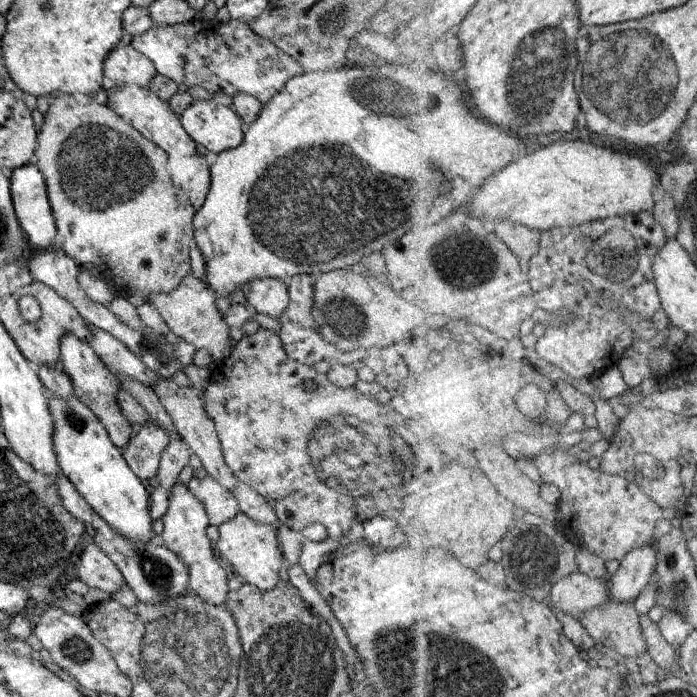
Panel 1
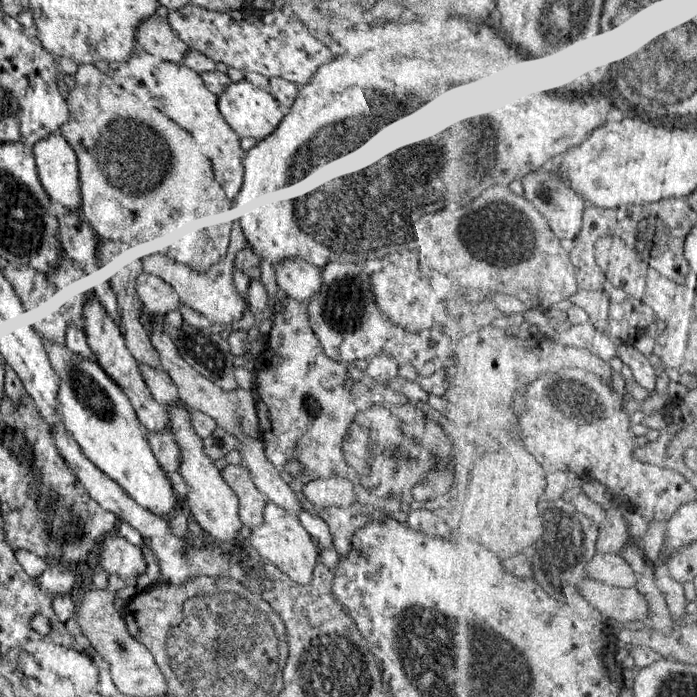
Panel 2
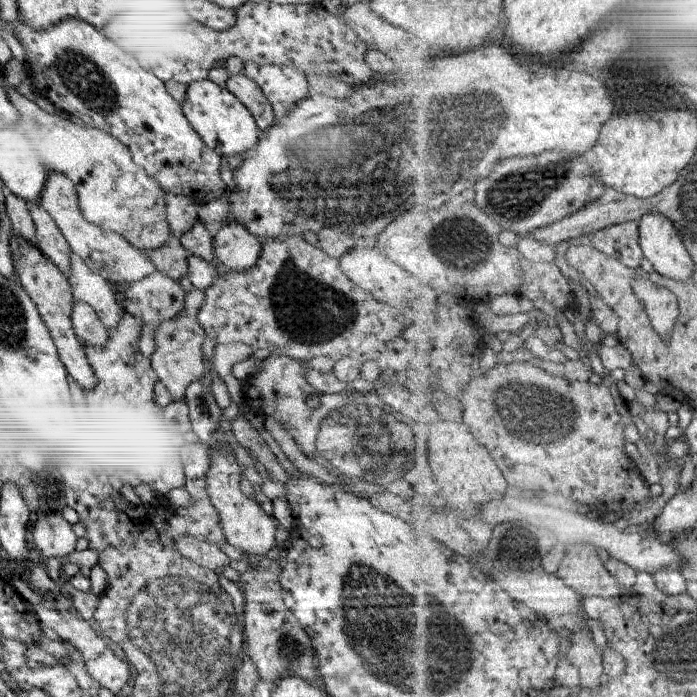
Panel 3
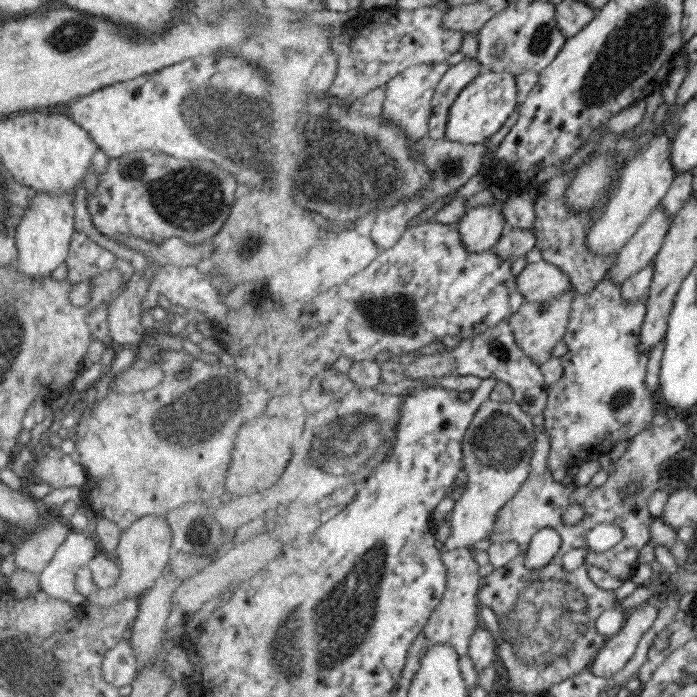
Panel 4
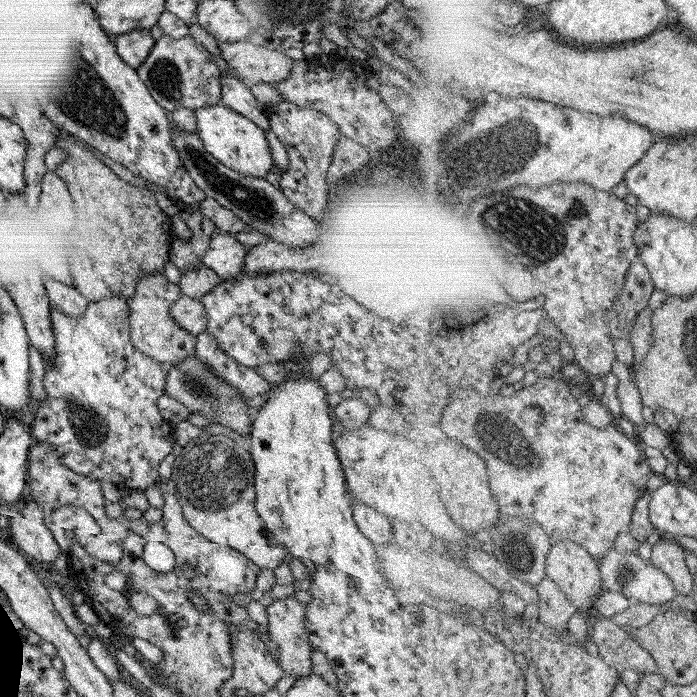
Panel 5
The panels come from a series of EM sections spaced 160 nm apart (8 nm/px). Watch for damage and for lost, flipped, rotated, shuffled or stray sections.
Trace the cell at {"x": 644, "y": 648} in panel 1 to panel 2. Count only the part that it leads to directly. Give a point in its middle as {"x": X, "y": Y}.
{"x": 628, "y": 605}

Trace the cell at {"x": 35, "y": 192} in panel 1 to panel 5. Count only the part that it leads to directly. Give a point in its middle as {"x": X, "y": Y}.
{"x": 1, "y": 157}

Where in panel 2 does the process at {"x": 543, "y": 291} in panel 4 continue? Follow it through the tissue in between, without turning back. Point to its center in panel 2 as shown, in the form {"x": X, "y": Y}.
{"x": 156, "y": 297}

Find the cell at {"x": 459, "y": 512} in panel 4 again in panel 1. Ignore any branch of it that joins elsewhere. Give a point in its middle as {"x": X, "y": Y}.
{"x": 253, "y": 549}

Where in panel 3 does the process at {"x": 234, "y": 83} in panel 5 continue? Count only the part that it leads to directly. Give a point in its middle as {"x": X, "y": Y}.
{"x": 253, "y": 100}

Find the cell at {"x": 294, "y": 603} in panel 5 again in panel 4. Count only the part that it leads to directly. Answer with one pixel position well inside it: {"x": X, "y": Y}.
{"x": 455, "y": 619}

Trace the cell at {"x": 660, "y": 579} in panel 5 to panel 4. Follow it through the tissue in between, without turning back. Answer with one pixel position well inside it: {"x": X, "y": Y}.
{"x": 57, "y": 580}

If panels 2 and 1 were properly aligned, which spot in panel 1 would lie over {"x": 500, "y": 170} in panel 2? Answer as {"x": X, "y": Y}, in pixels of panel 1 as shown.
{"x": 467, "y": 188}

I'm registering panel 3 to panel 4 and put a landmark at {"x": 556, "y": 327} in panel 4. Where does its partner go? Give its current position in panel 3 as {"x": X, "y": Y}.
{"x": 156, "y": 334}

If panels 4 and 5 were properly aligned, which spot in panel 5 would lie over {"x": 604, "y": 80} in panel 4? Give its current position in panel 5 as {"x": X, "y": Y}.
{"x": 108, "y": 121}

